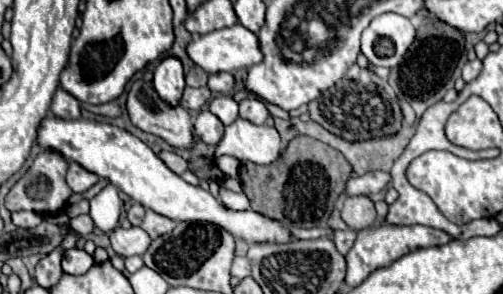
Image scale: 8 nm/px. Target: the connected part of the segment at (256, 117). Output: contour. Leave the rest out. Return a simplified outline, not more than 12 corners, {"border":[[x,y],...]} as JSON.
{"border":[[241,100],[239,116],[265,124],[269,110],[259,100]]}

